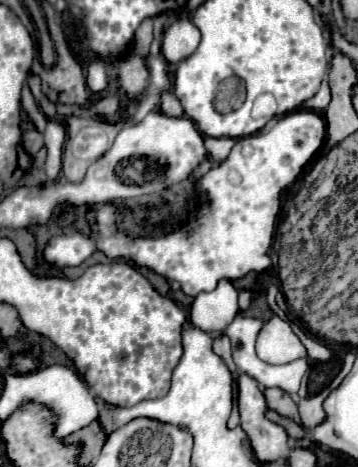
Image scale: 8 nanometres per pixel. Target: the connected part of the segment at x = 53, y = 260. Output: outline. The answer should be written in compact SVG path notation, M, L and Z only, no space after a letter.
M71 232L51 238L45 246L43 258L53 268L63 268L63 266L77 266L85 262L93 252L95 252L95 244L89 236L81 232Z

